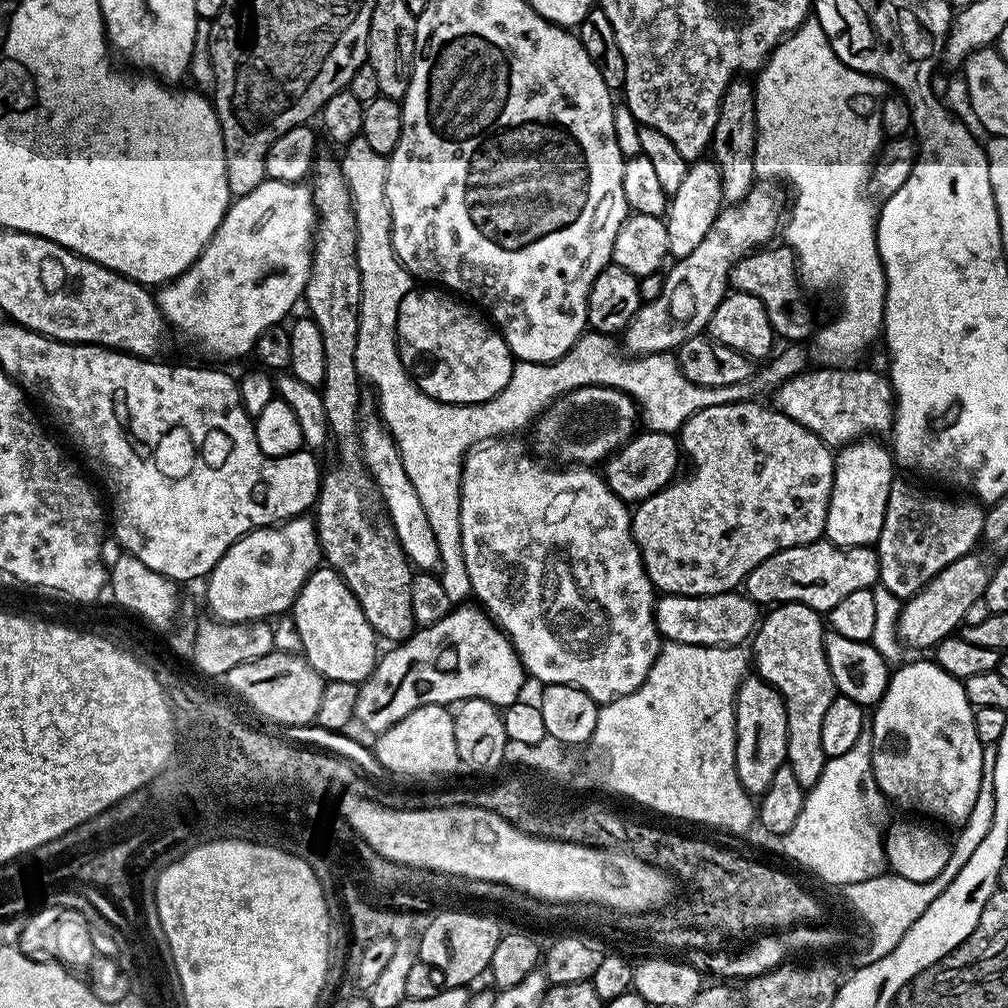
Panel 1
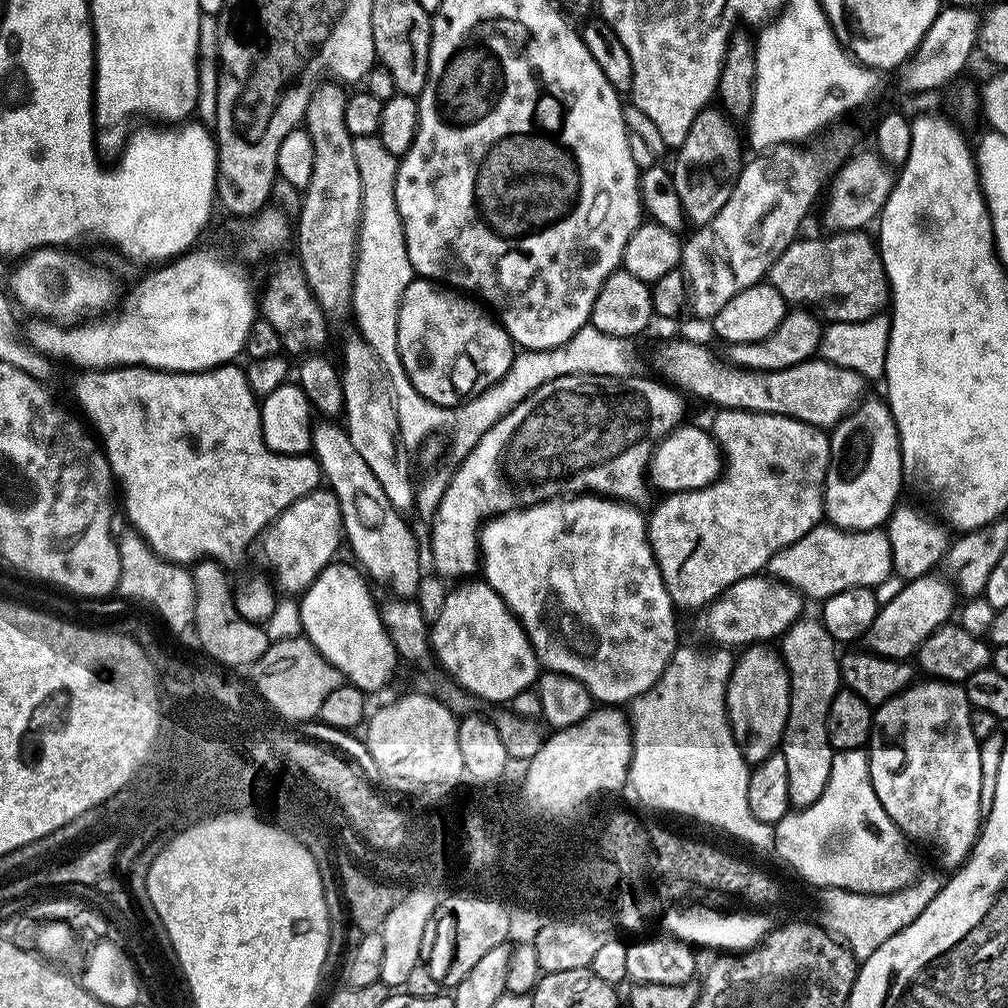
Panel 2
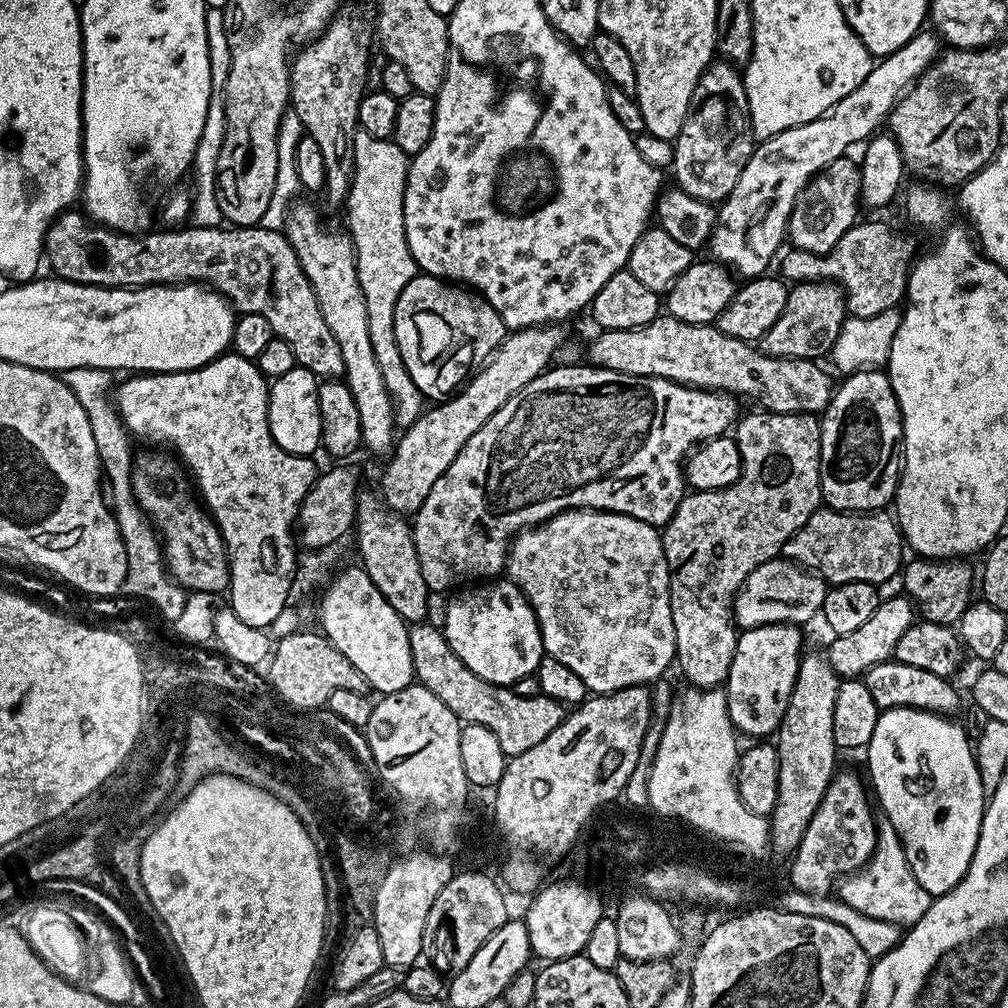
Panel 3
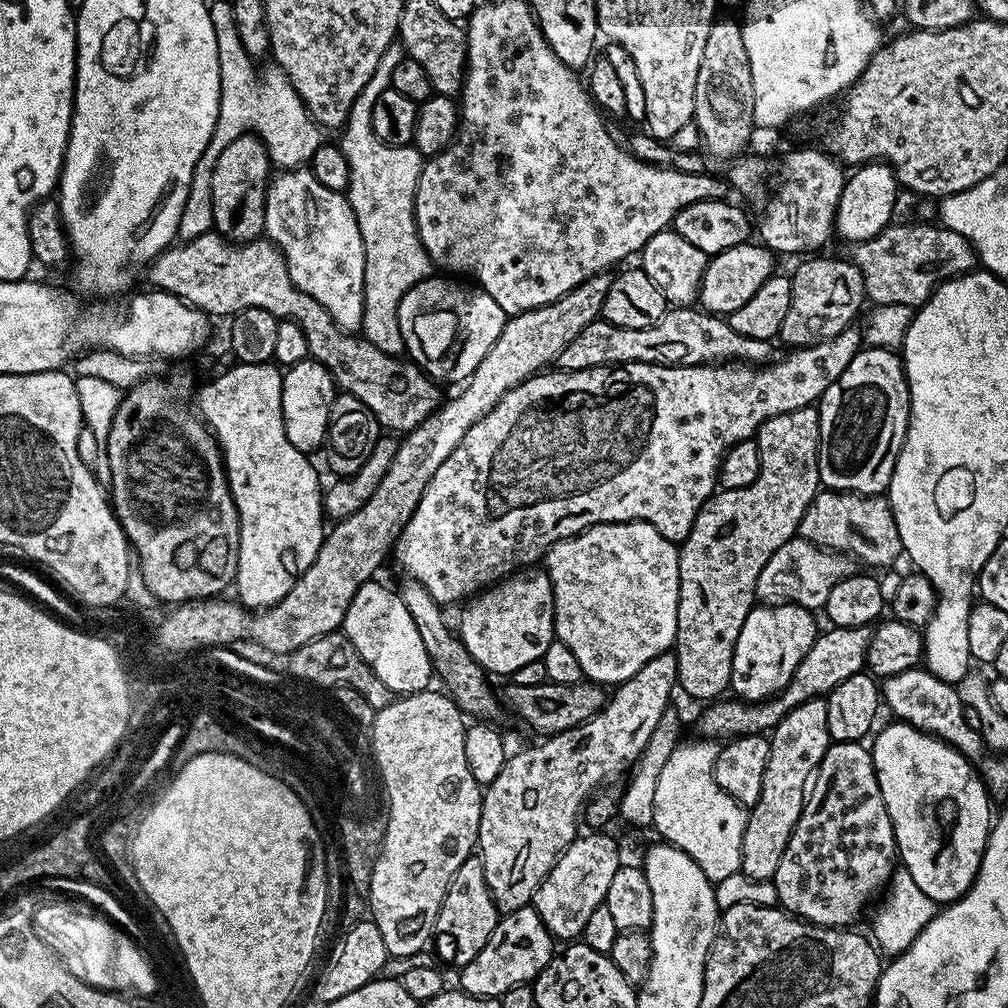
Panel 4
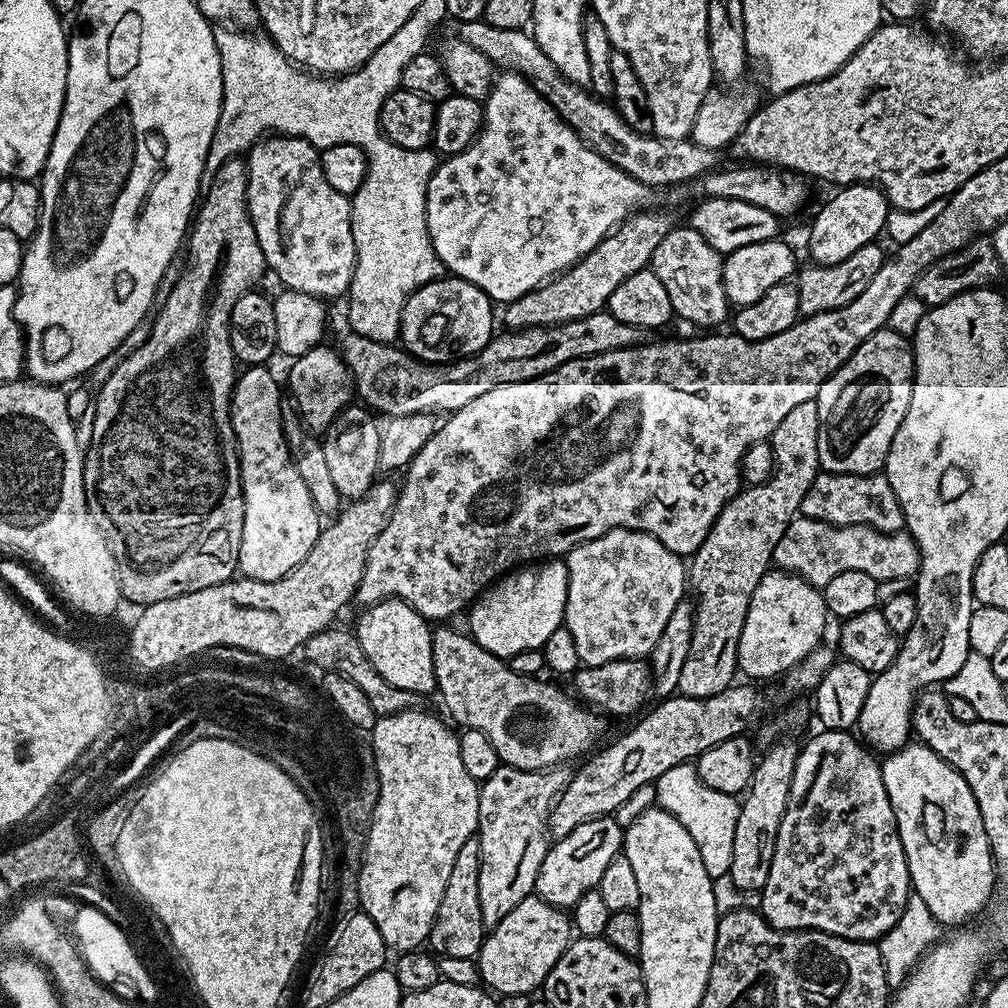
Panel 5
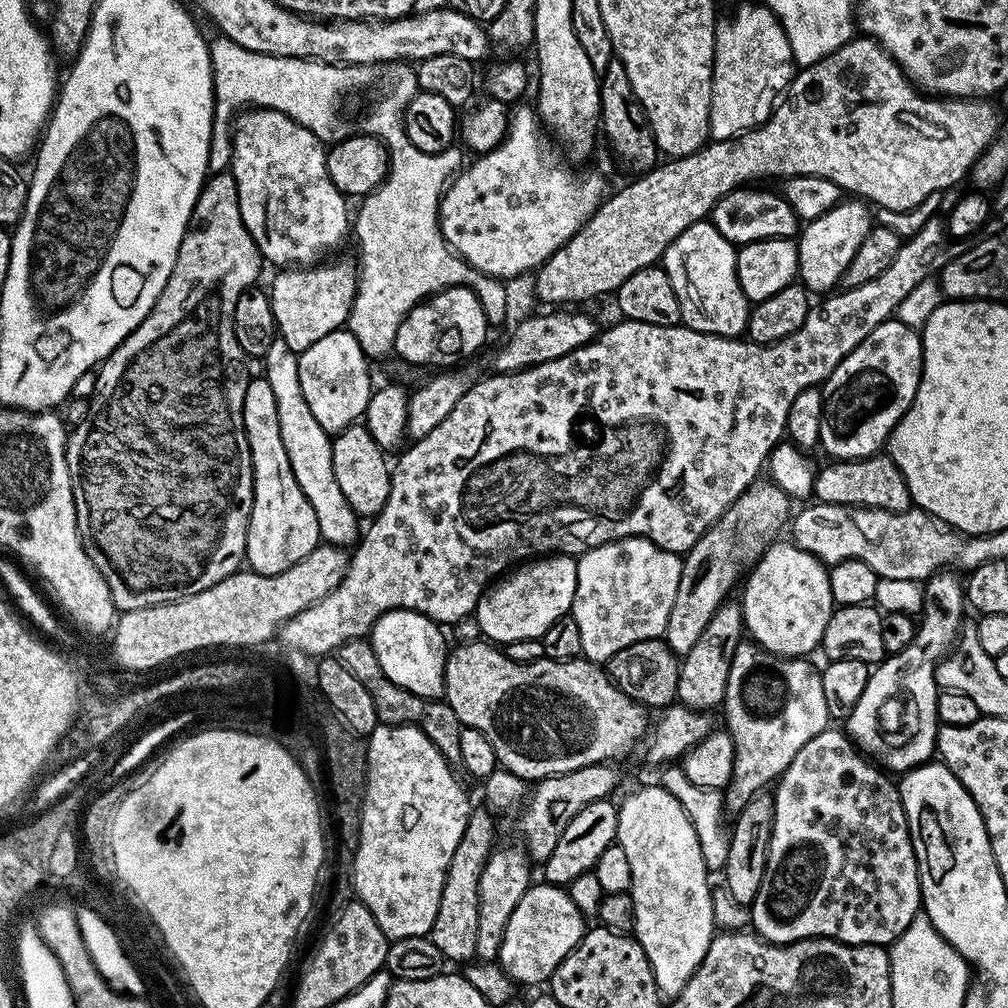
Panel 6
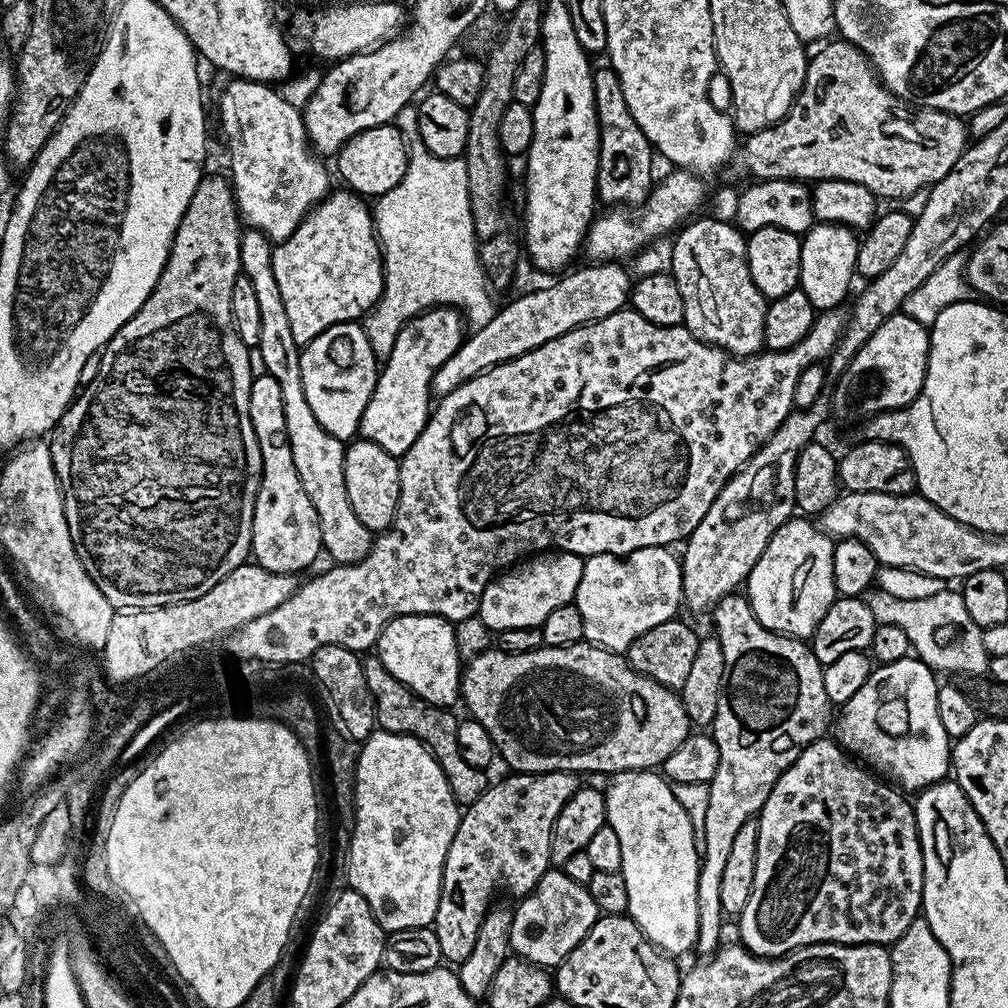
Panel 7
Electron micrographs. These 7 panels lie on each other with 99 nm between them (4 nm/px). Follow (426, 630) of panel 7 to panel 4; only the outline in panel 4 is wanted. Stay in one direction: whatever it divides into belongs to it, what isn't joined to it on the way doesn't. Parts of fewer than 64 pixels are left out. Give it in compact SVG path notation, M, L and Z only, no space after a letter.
M376 583L364 584L354 594L344 615L342 631L350 638L350 642L354 642L354 650L358 650L370 670L374 670L374 674L378 674L378 678L382 678L382 682L386 682L386 686L390 686L394 694L423 692L431 685L428 683L434 680L434 669L431 658L426 654L426 646L422 646L418 626L414 626L414 618L410 618L410 610L406 610L406 602L402 602L399 591L392 589L391 592L386 585Z

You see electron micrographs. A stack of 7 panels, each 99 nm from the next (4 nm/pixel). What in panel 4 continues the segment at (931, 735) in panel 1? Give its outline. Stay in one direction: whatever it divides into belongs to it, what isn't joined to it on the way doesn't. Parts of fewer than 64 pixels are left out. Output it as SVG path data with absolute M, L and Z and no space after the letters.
M891 723L880 733L875 733L876 741L870 744L870 751L878 786L882 790L882 798L886 802L886 810L896 835L899 863L910 874L910 878L922 886L931 900L959 900L975 882L980 860L984 857L984 848L988 845L988 834L994 823L994 812L988 809L990 793L984 787L977 769L957 748L951 748L937 736L919 732L910 724Z

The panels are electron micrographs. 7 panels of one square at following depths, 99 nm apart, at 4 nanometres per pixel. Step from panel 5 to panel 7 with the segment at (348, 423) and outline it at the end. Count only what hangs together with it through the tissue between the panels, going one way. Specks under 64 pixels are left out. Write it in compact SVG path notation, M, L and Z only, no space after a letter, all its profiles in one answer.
M356 438L345 447L344 465L346 466L346 494L350 497L350 507L358 514L358 522L366 526L374 534L385 532L394 522L394 514L398 510L398 494L400 493L400 461L390 455L382 446L373 440Z

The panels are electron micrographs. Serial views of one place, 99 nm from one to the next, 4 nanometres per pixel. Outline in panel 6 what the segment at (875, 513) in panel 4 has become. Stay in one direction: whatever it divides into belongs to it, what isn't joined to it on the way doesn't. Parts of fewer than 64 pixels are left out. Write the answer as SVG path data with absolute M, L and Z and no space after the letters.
M887 454L867 456L861 460L832 460L816 474L813 497L822 504L847 508L877 508L887 512L907 512L913 507L910 490Z

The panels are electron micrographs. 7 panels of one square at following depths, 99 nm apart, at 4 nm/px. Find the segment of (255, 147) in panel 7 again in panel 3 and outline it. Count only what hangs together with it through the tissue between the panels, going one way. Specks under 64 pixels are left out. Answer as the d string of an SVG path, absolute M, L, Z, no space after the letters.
M296 204L288 212L283 231L296 252L298 262L318 298L322 318L342 350L343 379L358 402L358 416L362 418L363 447L372 452L391 453L398 439L398 425L394 415L394 401L388 393L386 378L374 358L374 346L370 346L370 322L366 322L366 302L362 286L358 282L356 250L347 231L324 232L320 212L312 204Z

